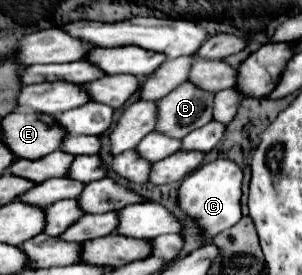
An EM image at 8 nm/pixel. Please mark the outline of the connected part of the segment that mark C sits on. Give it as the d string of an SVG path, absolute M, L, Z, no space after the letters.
M218 158L210 164L204 164L196 168L196 172L188 174L186 180L182 182L178 190L180 208L188 212L188 216L192 216L206 230L208 238L212 238L224 228L232 228L242 218L242 206L240 206L242 180L244 180L244 172L234 160Z

